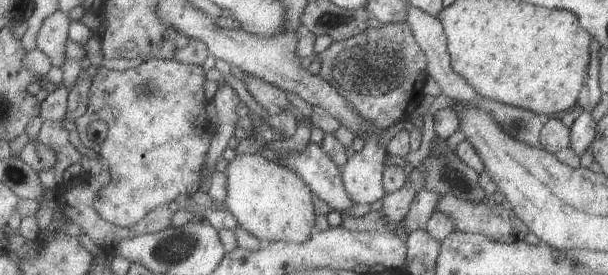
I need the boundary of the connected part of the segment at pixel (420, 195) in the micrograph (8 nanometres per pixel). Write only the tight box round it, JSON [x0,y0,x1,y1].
[403,188,442,231]

